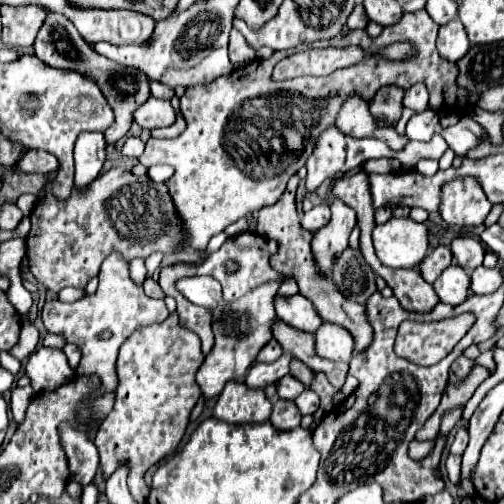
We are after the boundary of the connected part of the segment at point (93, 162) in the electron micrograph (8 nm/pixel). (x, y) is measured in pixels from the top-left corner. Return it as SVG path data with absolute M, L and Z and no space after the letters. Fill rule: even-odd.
M80 132L74 148L76 160L76 188L86 188L102 170L106 160L106 138L104 132Z

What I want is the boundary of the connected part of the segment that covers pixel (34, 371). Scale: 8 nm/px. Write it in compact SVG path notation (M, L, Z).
M56 348L34 350L24 366L24 372L30 378L34 392L60 388L74 378L74 370L70 368L66 354Z

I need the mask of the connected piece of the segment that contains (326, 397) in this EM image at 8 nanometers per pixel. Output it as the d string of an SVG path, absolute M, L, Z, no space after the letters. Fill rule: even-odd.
M318 372L318 374L316 374L316 378L314 378L310 390L314 390L314 392L320 396L320 408L318 408L316 414L314 414L316 422L320 422L320 420L324 418L324 414L332 410L332 396L334 396L336 390L332 388L332 384L328 382L328 378L326 378L324 372Z

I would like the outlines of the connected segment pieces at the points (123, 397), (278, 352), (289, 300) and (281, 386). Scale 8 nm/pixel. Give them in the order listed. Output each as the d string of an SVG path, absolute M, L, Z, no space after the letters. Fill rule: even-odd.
M176 312L160 324L136 328L136 332L120 346L114 408L98 426L94 444L100 454L104 480L108 480L116 468L126 464L128 488L138 502L144 502L150 492L144 482L146 470L172 454L186 432L190 412L200 398L200 388L194 376L202 360L200 338L180 324Z
M270 340L270 342L258 352L256 362L274 362L274 360L278 360L280 356L282 356L282 348L280 348L280 344L278 344L276 340Z
M302 294L276 296L274 306L276 306L276 316L298 330L314 334L316 328L322 324L320 316L316 316L312 302Z
M290 374L282 376L278 380L276 388L278 388L278 396L284 398L284 400L296 400L296 396L300 396L300 392L304 392L304 386L300 384L300 380L296 380Z

